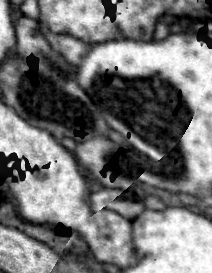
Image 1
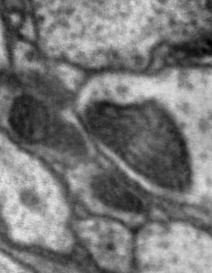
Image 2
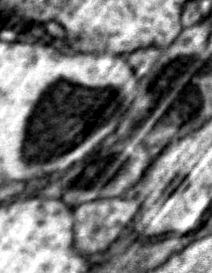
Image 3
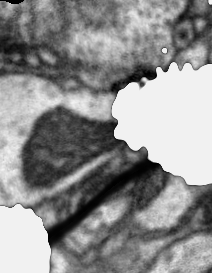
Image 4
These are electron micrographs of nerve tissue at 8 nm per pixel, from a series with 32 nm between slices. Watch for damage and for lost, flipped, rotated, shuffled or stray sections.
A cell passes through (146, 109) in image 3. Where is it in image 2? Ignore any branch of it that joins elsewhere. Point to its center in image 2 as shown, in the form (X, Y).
(27, 102)

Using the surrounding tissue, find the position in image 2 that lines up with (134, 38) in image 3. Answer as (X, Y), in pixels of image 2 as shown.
(82, 55)

